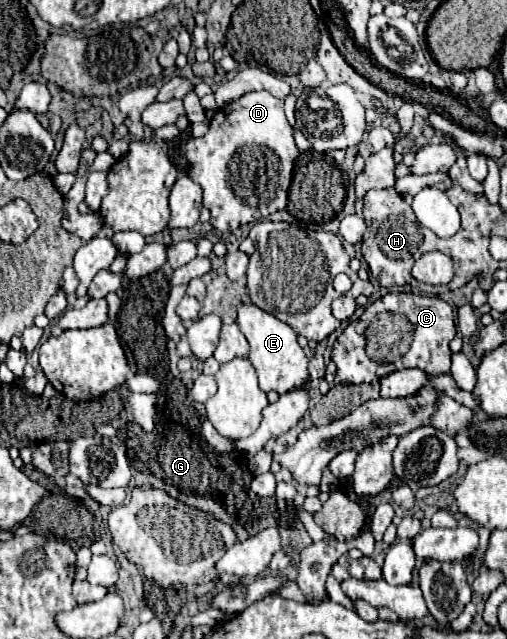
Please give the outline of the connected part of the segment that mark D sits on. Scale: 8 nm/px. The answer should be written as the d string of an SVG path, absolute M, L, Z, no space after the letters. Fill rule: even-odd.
M251 91L217 109L203 137L191 137L185 145L185 157L191 163L189 177L203 187L203 207L209 209L209 223L219 231L235 231L239 225L257 223L267 215L285 209L287 189L299 151L293 141L293 127L283 113L283 101L269 91Z

